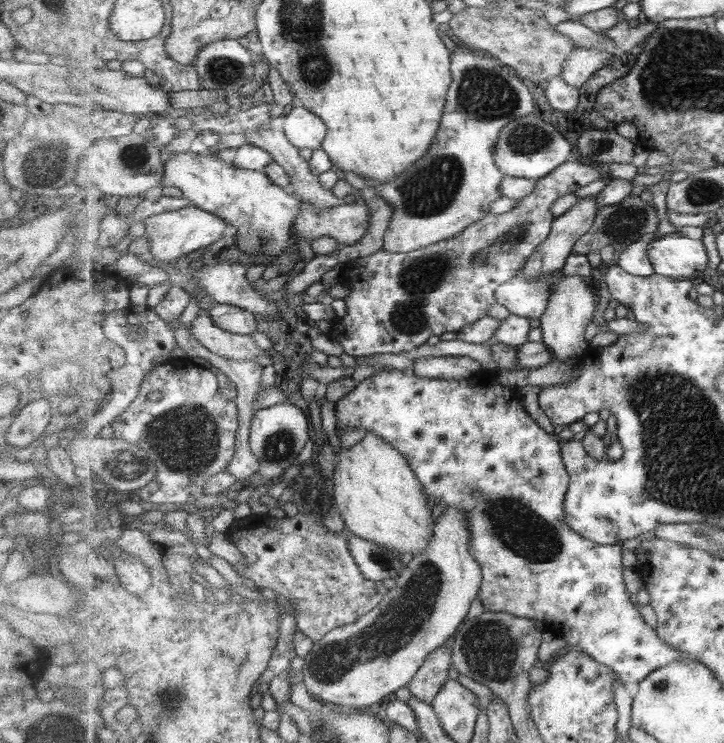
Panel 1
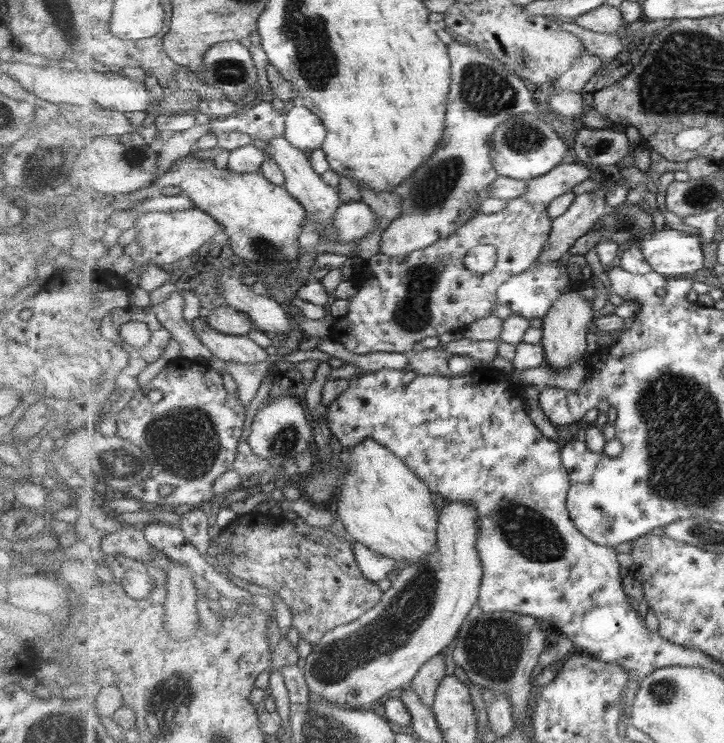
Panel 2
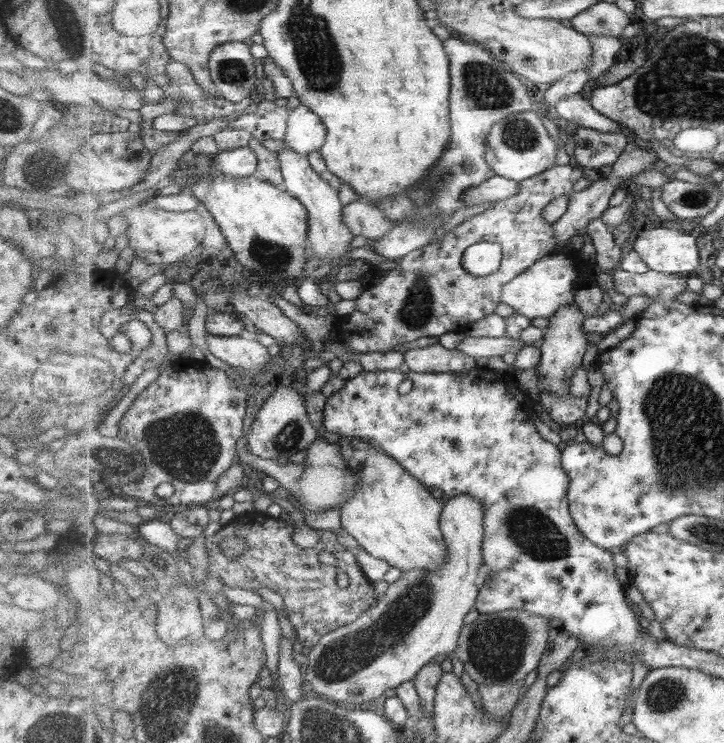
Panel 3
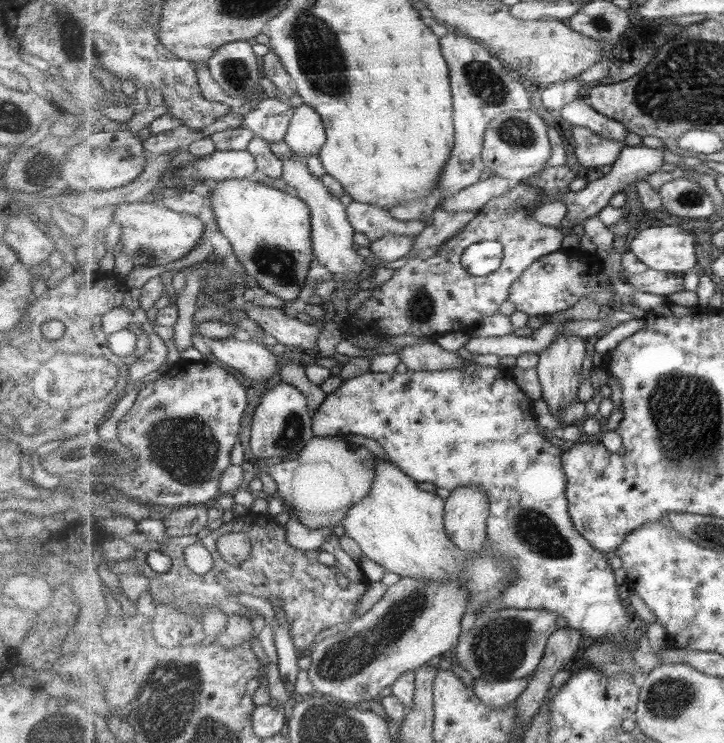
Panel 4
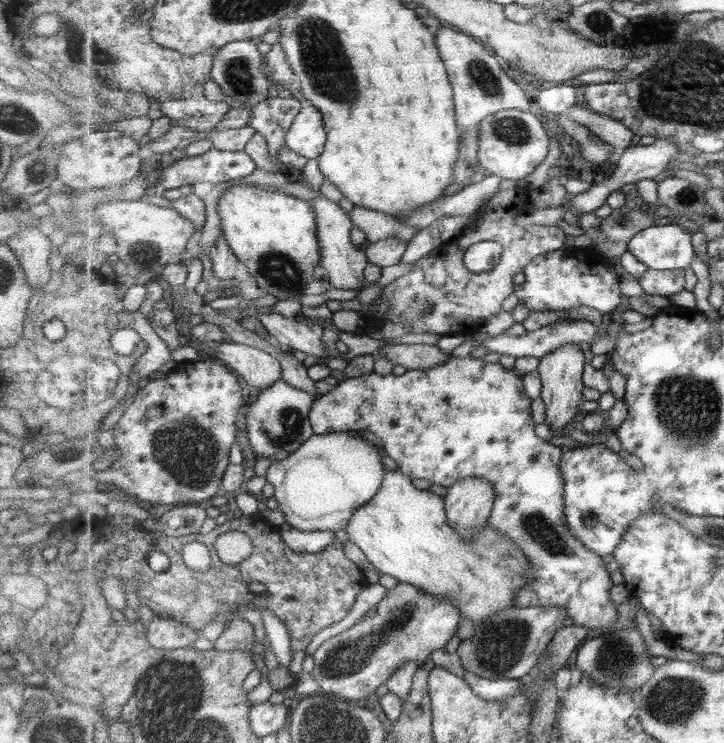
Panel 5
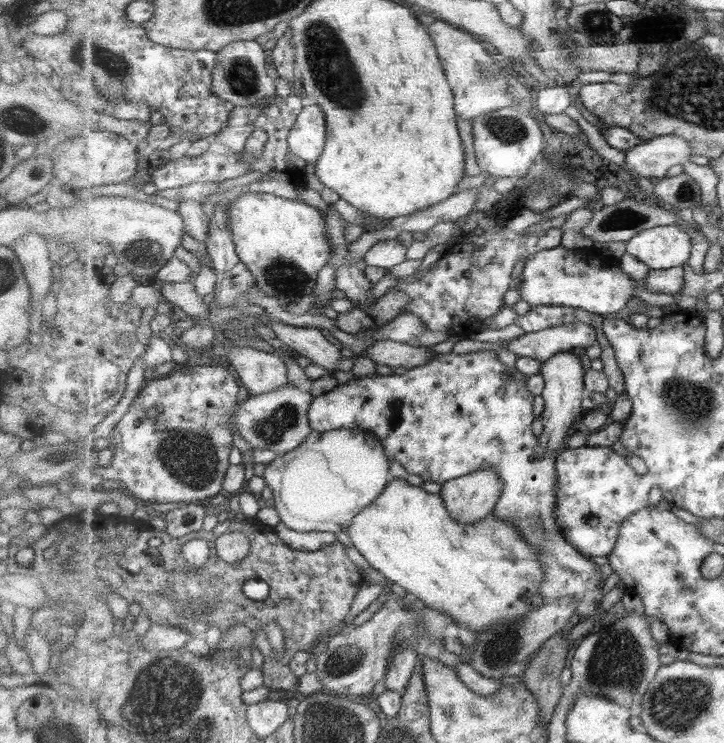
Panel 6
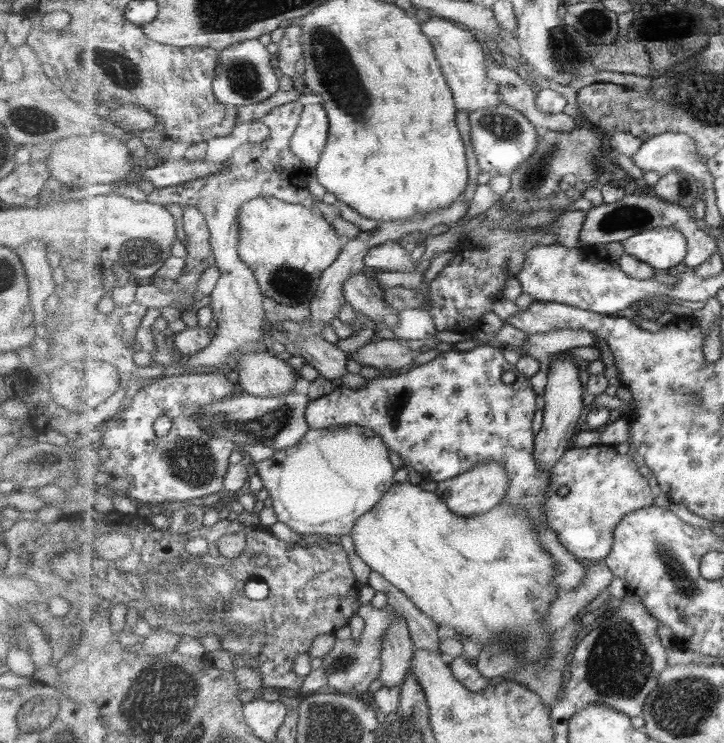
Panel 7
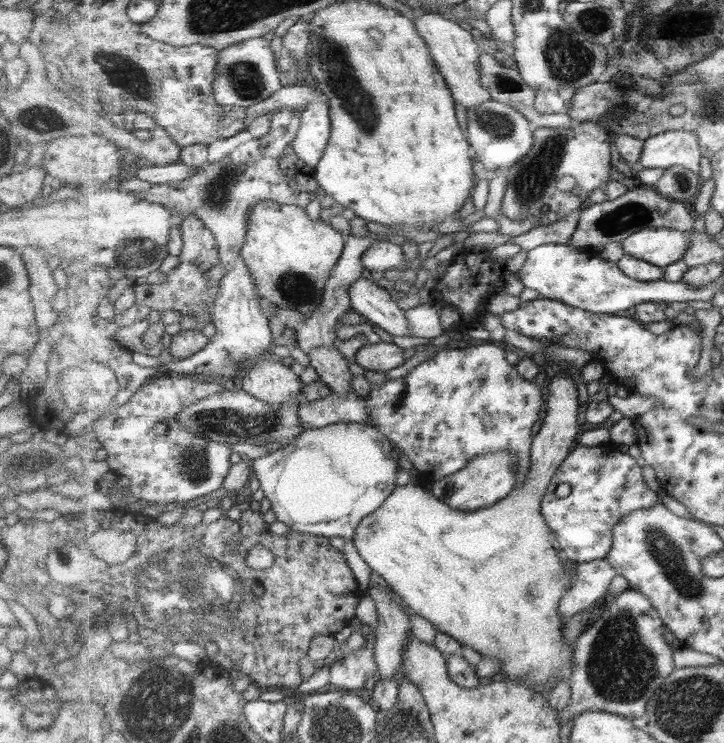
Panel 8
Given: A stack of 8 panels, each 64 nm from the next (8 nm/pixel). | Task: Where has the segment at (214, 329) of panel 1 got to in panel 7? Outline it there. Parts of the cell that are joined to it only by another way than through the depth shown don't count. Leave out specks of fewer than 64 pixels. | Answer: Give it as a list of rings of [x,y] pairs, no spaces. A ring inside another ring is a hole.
[[[269,350],[239,352],[237,353],[237,361],[239,364],[239,385],[252,395],[273,398],[291,392],[297,386],[298,376],[295,371],[293,372],[293,368],[287,363],[286,358],[281,359]]]

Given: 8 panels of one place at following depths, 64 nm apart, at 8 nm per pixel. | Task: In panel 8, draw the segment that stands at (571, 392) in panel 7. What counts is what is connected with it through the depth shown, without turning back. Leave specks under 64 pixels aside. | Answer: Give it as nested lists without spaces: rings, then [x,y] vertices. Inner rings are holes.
[[[565,372],[557,373],[555,377],[551,378],[549,383],[546,416],[541,424],[542,427],[532,442],[532,465],[530,466],[528,477],[522,485],[516,487],[512,493],[509,493],[507,498],[500,500],[496,505],[476,511],[457,510],[444,499],[437,498],[431,490],[425,490],[422,487],[422,482],[417,485],[409,482],[407,485],[396,485],[396,489],[389,495],[384,505],[361,521],[353,538],[356,550],[364,562],[370,566],[373,572],[382,576],[392,590],[405,599],[411,610],[429,620],[441,633],[457,640],[461,647],[471,647],[482,658],[501,661],[503,663],[503,675],[507,675],[515,683],[520,681],[521,684],[531,689],[534,688],[534,685],[545,685],[547,682],[553,681],[557,681],[555,682],[556,685],[567,672],[572,673],[572,670],[575,669],[575,663],[573,662],[573,655],[575,655],[574,646],[569,646],[569,643],[565,642],[563,634],[566,622],[562,619],[562,614],[560,613],[560,600],[565,596],[565,593],[573,588],[576,574],[578,573],[578,563],[565,558],[556,545],[552,528],[548,525],[542,513],[542,498],[548,491],[553,477],[556,476],[557,469],[560,468],[563,461],[568,458],[569,453],[578,444],[577,438],[579,438],[579,432],[581,432],[579,416],[577,416],[579,408],[581,408],[581,404],[579,404],[579,394],[577,394],[573,378]]]

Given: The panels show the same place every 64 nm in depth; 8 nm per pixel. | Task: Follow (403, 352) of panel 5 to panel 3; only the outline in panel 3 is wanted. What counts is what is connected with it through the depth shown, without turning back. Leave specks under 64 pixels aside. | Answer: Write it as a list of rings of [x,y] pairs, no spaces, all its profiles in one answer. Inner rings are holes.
[[[439,343],[409,349],[404,355],[406,364],[413,372],[460,373],[477,366],[472,356],[458,348],[448,350]]]

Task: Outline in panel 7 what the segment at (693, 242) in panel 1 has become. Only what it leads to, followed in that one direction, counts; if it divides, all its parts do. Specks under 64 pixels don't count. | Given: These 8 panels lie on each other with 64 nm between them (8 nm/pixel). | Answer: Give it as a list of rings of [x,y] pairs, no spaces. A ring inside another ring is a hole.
[[[653,228],[622,242],[627,254],[648,262],[658,271],[679,266],[690,254],[683,232],[673,228]]]

